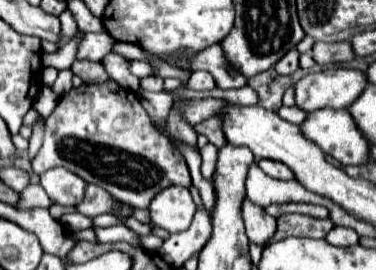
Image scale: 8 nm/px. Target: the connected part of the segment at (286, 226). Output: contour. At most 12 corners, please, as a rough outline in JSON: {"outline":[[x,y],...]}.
{"outline":[[285,214],[277,220],[275,240],[289,236],[325,238],[329,218]]}

